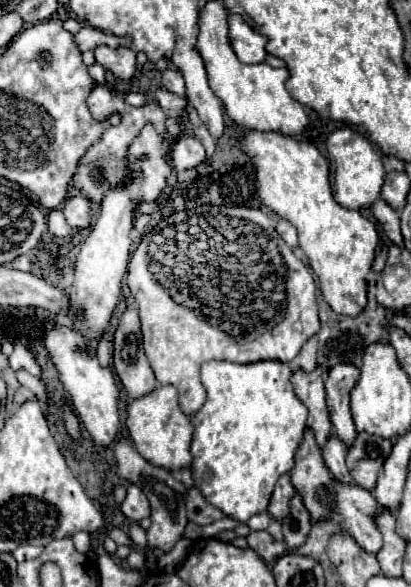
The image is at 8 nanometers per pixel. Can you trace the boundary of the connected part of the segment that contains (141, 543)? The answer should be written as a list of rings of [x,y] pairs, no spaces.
[[[132,525],[128,535],[130,535],[130,539],[132,539],[132,543],[134,543],[136,547],[140,547],[140,549],[146,549],[146,545],[148,545],[148,539],[146,539],[146,531],[144,531],[142,527],[138,527],[138,525]]]

